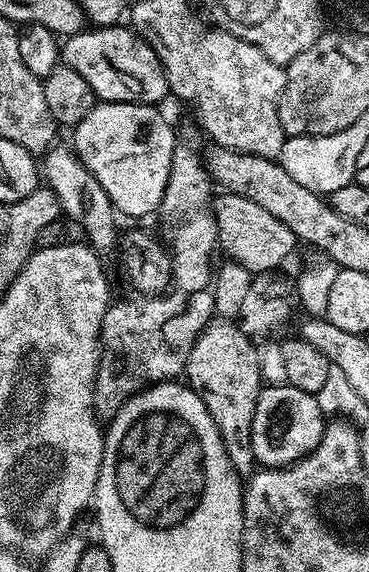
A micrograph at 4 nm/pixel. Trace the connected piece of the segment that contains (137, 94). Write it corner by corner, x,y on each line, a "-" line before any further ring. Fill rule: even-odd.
90,26
87,32
79,30
65,37
60,44
61,63
76,70
76,74
88,82
99,101
161,105
161,100
168,96
168,85
158,55
133,27
120,27

